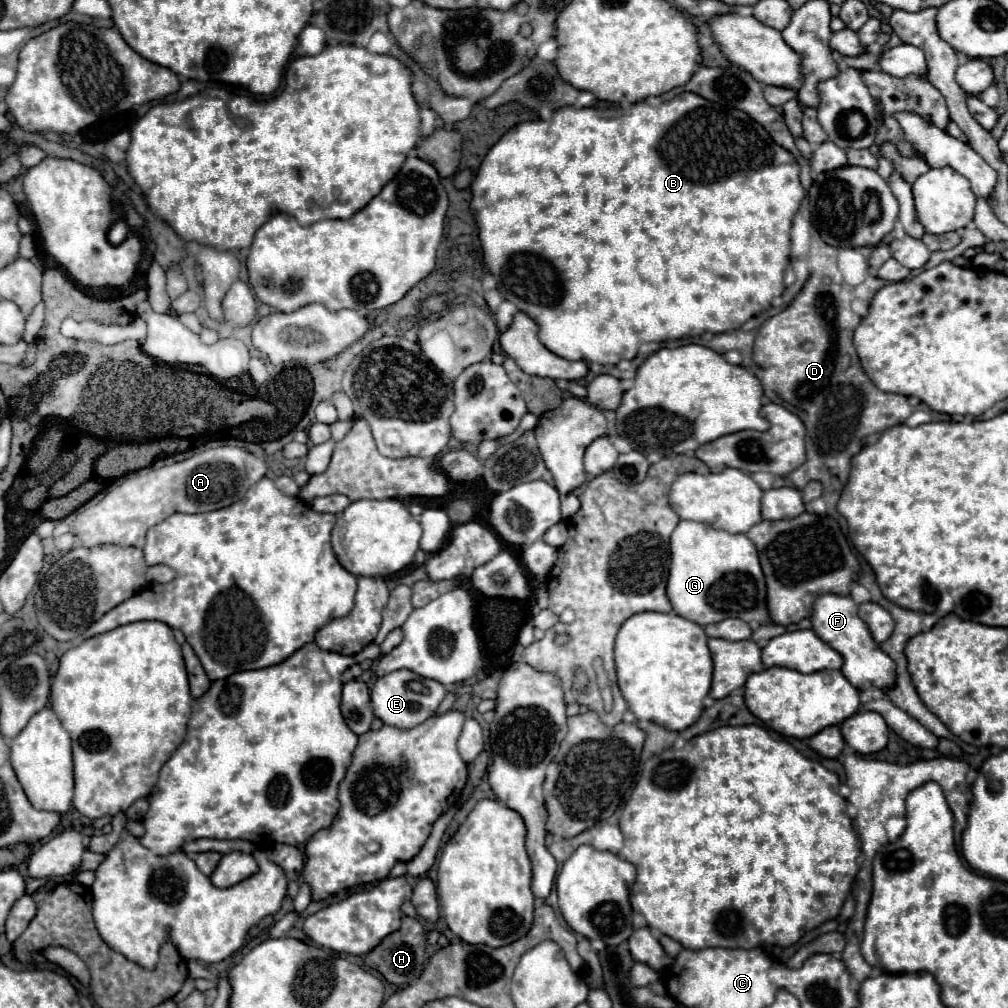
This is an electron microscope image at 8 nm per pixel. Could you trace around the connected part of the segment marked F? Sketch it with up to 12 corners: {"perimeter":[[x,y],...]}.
{"perimeter":[[820,594],[812,630],[844,658],[856,688],[894,684],[876,646],[850,596]]}

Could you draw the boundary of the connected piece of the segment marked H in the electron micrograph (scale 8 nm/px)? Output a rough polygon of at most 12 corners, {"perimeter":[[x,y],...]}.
{"perimeter":[[418,918],[364,954],[364,964],[390,984],[422,974],[426,932]]}

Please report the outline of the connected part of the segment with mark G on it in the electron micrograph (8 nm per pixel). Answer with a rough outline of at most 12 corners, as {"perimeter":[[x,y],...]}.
{"perimeter":[[682,520],[666,590],[678,616],[772,624],[746,534]]}

